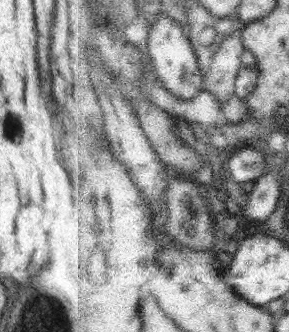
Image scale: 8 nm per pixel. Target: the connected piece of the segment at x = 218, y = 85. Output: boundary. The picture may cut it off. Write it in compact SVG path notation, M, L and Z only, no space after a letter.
M243 29L235 31L223 41L212 66L206 72L206 88L217 94L219 101L224 104L238 94L236 84L244 67L245 50L248 49L243 32Z

